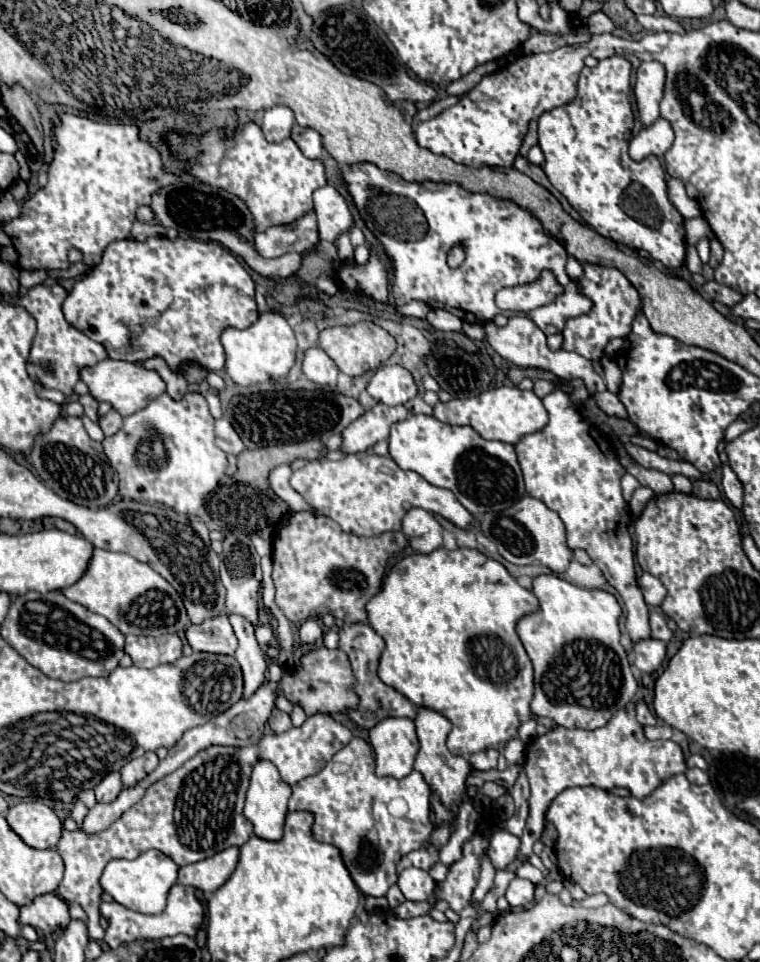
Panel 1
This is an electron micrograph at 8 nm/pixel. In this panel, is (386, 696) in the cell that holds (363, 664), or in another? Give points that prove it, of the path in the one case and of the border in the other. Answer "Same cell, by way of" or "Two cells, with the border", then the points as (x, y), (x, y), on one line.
Same cell, by way of (370, 679)

